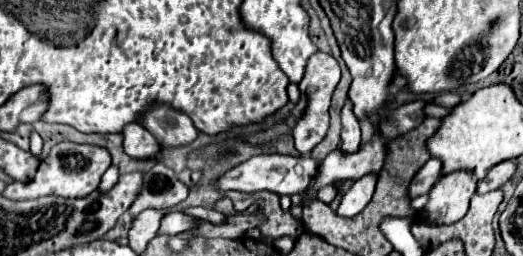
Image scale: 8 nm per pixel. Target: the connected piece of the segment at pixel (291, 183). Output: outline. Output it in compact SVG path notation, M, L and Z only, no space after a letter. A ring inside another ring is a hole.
M260 154L260 156L252 156L250 160L238 164L236 168L228 170L226 174L222 174L218 180L214 180L214 188L224 192L224 190L238 190L238 192L246 192L246 194L254 194L260 190L270 190L276 194L302 194L308 184L310 178L316 174L316 160L310 156L284 156L284 154Z

